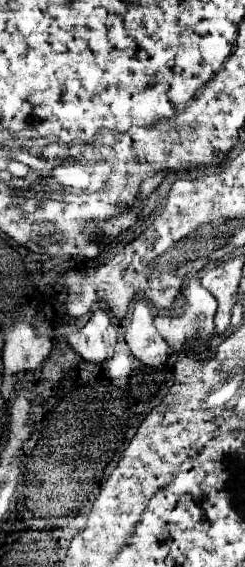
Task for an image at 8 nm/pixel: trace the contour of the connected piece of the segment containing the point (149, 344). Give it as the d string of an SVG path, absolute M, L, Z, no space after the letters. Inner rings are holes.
M145 299L135 301L133 315L125 331L125 341L131 349L131 353L149 367L163 367L169 355L167 341L159 335L159 331L153 325L153 313Z

